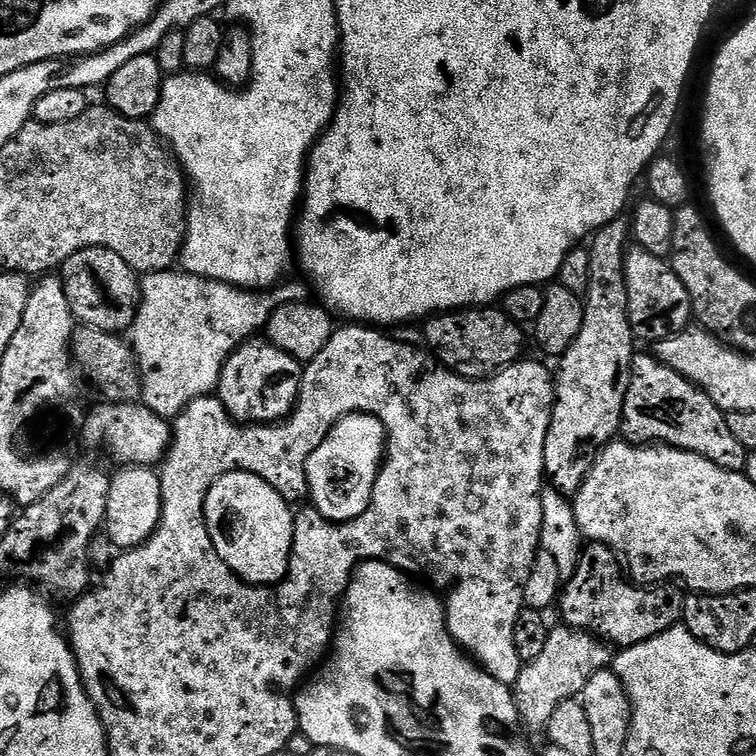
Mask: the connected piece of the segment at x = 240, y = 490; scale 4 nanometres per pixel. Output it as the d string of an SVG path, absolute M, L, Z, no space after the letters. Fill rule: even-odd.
M230 474L222 480L210 484L210 498L206 513L214 514L221 508L236 520L236 556L240 559L238 571L242 583L250 588L264 588L276 582L290 564L292 540L298 540L296 520L286 502L286 492L282 492L274 482L258 480L248 474Z

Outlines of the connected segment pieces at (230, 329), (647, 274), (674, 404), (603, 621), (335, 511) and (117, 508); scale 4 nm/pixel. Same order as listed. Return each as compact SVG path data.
M165 270L163 272L150 272L141 279L140 282L140 309L136 312L136 317L130 329L130 343L132 345L132 353L136 355L136 361L140 367L140 390L142 393L142 403L144 407L151 410L154 414L165 418L175 418L180 415L182 409L190 402L194 402L203 396L213 395L220 387L220 375L222 374L222 366L228 360L228 355L240 348L249 340L257 335L259 330L267 329L270 314L274 314L274 310L283 304L306 304L310 300L310 288L307 283L304 284L288 284L277 286L271 290L249 290L246 288L236 288L233 284L226 282L218 282L217 280L207 280L201 276L192 276L183 270Z
M632 246L624 257L624 269L626 270L628 317L632 335L637 341L665 340L684 331L693 323L690 294L686 294L686 286L682 286L682 278L678 278L678 274L668 260Z
M655 355L632 357L632 377L626 390L624 417L620 423L623 439L641 446L660 445L693 452L731 472L743 472L748 452L730 434L727 415L697 384L670 370Z
M592 542L580 553L580 561L574 574L563 585L558 609L560 608L560 616L564 619L561 621L567 627L576 628L580 632L590 632L609 645L623 650L630 646L638 646L662 634L668 628L677 627L684 615L684 598L685 593L676 586L637 586L627 575L622 574L621 561L611 548Z
M358 412L354 417L347 417L342 422L340 432L342 437L344 436L344 441L336 440L340 438L329 438L326 442L322 442L322 446L317 452L312 454L310 482L312 482L316 502L324 512L324 518L352 521L359 514L362 514L362 511L370 506L373 497L376 497L377 481L380 480L381 475L385 472L387 457L386 450L382 449L382 428L380 428L380 424L376 420L372 420L372 418L364 418L362 412Z
M130 464L119 469L120 473L115 473L112 476L110 482L110 494L106 498L106 514L104 515L104 523L102 525L103 531L106 533L107 539L112 541L113 549L127 550L130 548L138 548L140 545L145 544L148 539L151 538L156 532L156 527L160 525L160 519L162 518L162 486L160 485L160 474L155 467L145 466L143 464Z

